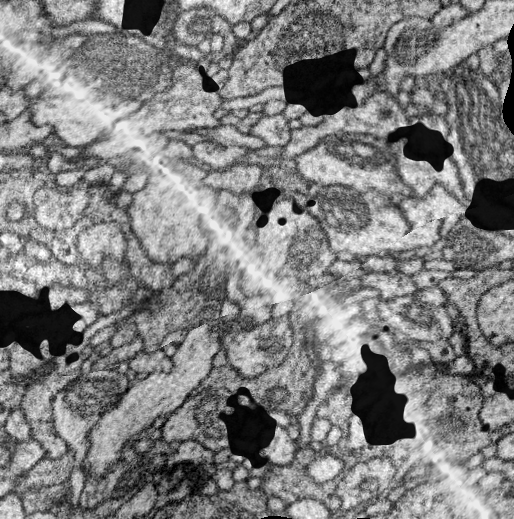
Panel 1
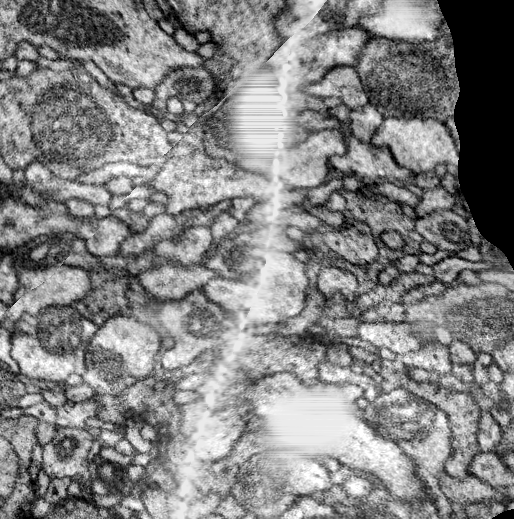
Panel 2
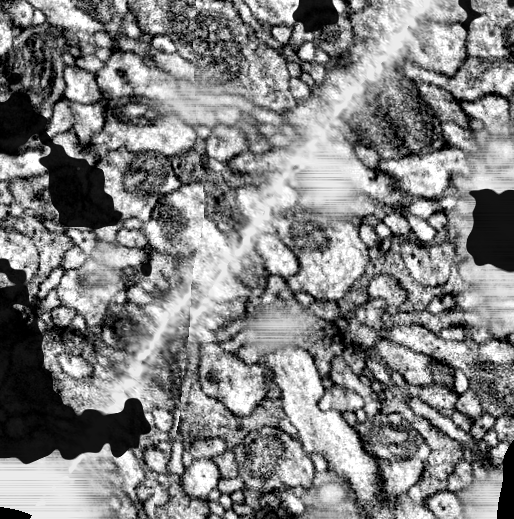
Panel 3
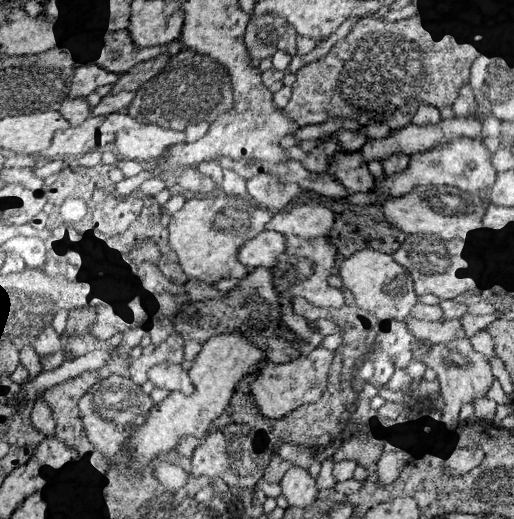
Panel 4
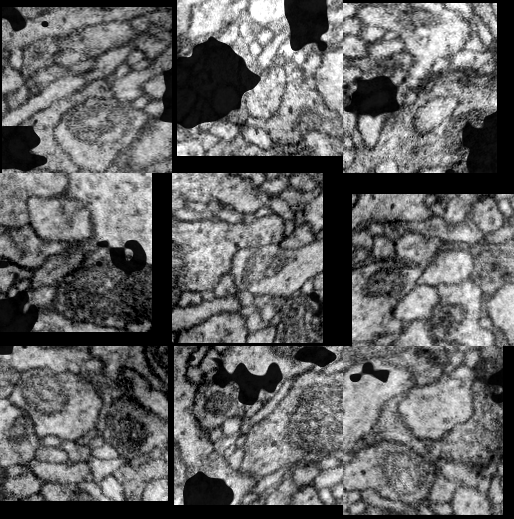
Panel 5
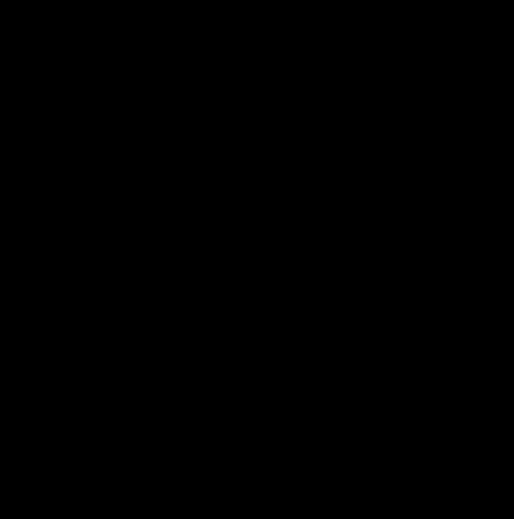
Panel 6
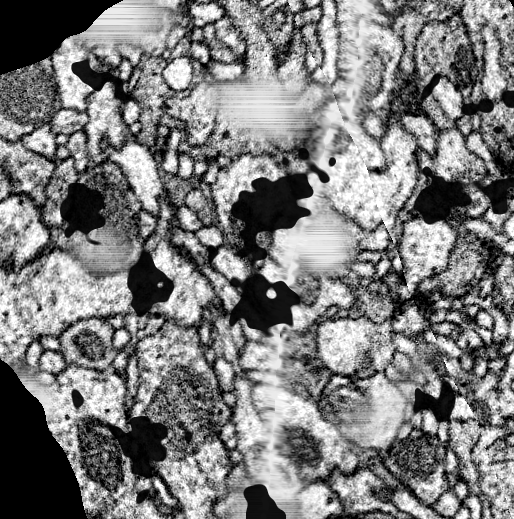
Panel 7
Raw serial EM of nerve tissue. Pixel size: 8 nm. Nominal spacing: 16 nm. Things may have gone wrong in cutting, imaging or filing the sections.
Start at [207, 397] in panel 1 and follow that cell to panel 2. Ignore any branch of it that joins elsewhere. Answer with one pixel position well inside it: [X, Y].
[270, 479]

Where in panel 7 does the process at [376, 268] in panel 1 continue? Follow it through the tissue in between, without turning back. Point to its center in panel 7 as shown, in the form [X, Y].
[401, 361]

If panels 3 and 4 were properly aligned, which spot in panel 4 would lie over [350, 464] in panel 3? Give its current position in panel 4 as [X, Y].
[155, 440]

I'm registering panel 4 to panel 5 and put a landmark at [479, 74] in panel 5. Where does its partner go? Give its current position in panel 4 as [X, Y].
[502, 427]

